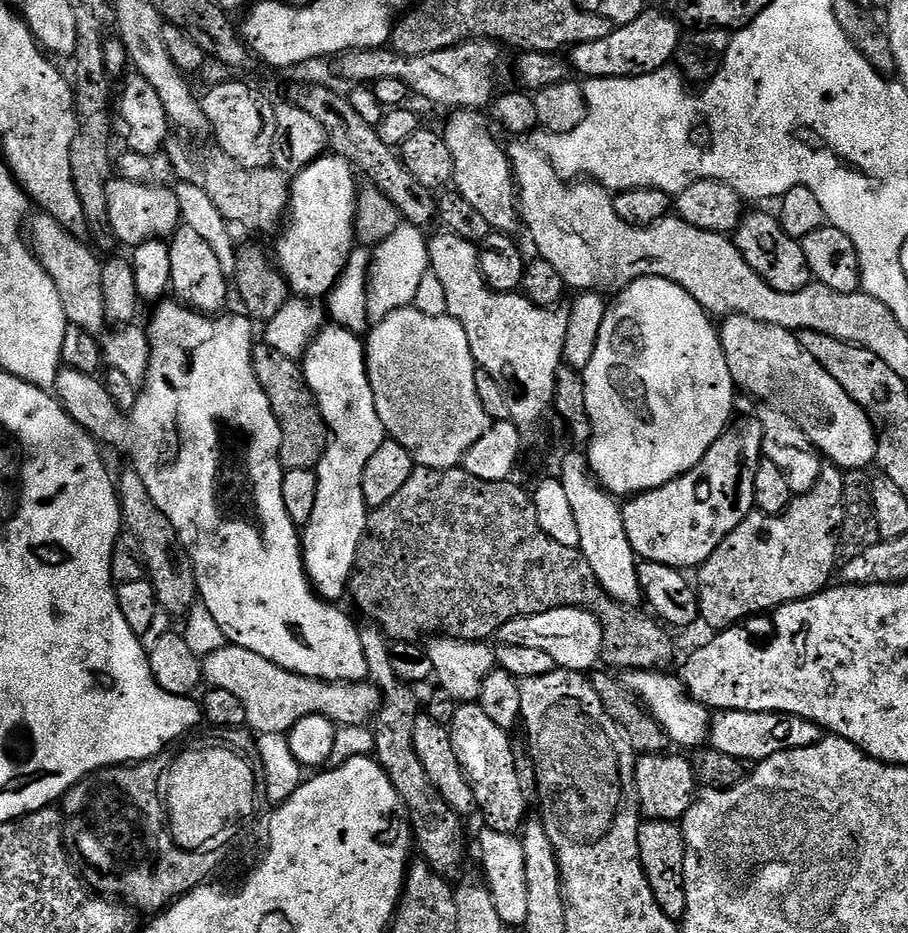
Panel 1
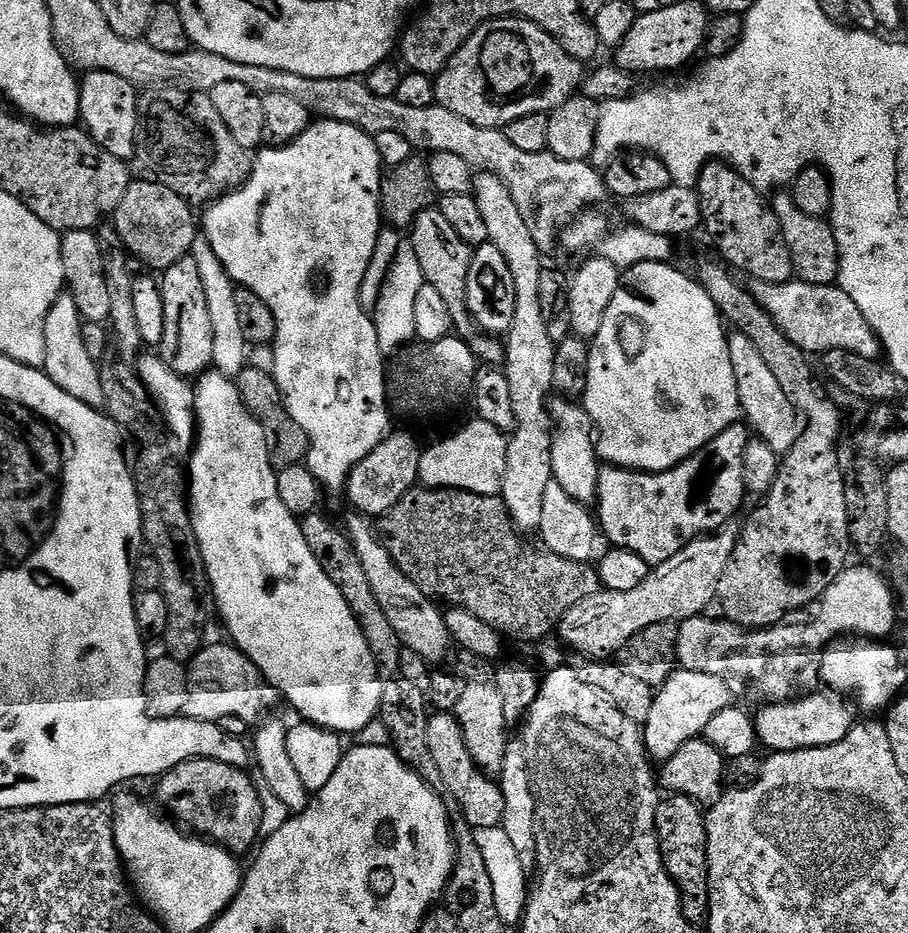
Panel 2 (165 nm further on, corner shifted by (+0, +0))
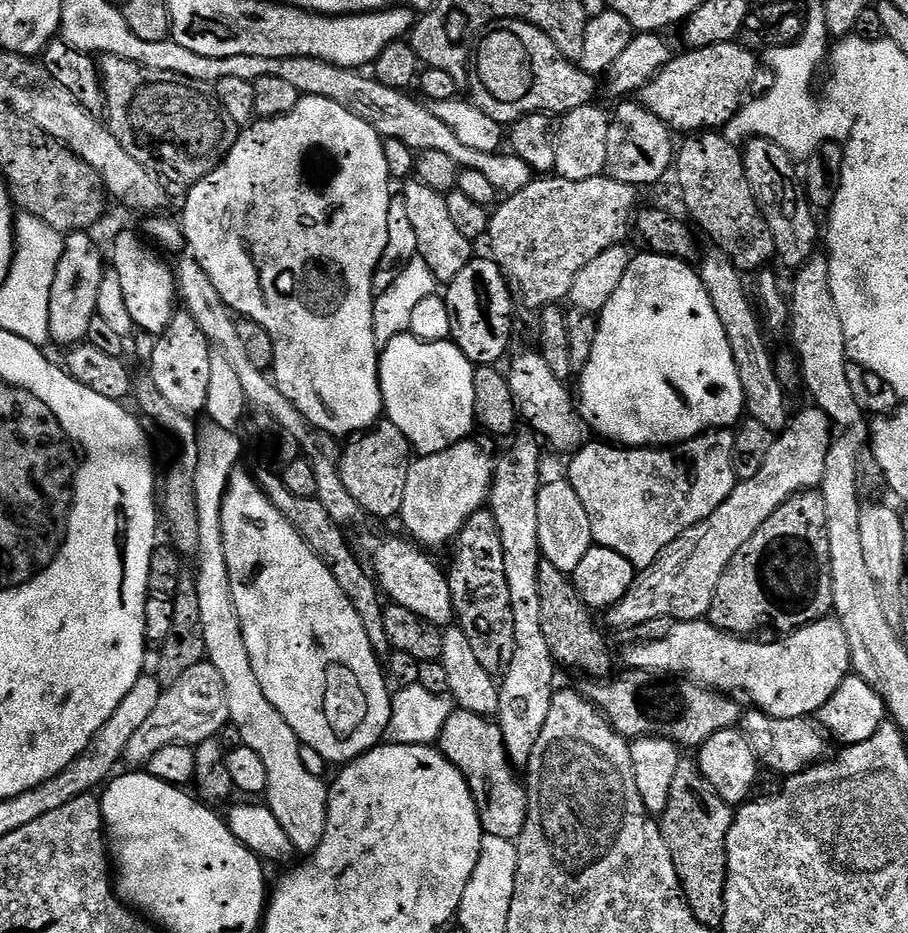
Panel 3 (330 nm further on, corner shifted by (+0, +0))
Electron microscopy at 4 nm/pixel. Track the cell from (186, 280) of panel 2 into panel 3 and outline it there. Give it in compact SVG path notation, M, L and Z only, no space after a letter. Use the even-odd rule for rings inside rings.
M187 310L177 311L164 332L158 336L150 361L154 385L158 386L159 393L174 406L174 410L187 414L204 412L206 390L210 390L210 358L213 354L213 345L209 344L206 334L198 330L198 322L194 322Z

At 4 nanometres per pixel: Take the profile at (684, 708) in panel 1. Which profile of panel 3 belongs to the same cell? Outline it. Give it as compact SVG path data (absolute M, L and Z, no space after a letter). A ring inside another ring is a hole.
M748 710L742 716L742 731L750 746L754 750L757 760L765 769L781 772L781 777L793 776L795 772L802 772L814 764L825 759L829 737L815 719L802 718L774 718L759 710Z

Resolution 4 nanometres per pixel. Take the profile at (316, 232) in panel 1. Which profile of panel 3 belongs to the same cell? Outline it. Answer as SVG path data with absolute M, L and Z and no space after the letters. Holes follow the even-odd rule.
M301 96L298 106L294 106L294 110L290 110L290 114L285 116L275 116L269 120L263 118L257 119L255 122L247 125L237 135L234 146L228 152L228 157L217 166L210 174L206 174L206 178L202 178L193 188L189 188L184 200L184 220L182 219L182 227L184 230L184 243L191 259L197 260L202 266L202 270L206 270L206 274L210 274L210 282L214 282L218 294L222 294L222 302L226 302L226 306L235 310L243 319L258 322L258 326L262 326L266 330L266 334L270 334L270 338L274 342L274 362L271 371L274 373L274 383L276 387L282 390L282 394L286 394L286 398L290 398L290 402L294 402L294 406L305 418L314 426L318 426L322 430L326 430L331 436L337 438L348 438L353 434L367 432L381 419L384 412L384 399L382 398L382 390L380 389L380 352L374 338L374 306L376 305L372 283L374 282L374 274L376 268L380 265L382 254L386 250L386 217L390 214L390 202L394 195L393 185L390 183L390 177L386 170L386 154L384 153L384 140L373 128L366 122L362 122L362 118L358 118L354 114L350 114L350 110L346 110L342 106L338 106L338 102L330 102L330 98L318 98L317 96Z

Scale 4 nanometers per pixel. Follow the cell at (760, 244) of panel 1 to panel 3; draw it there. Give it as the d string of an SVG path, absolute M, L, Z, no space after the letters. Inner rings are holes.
M705 130L687 137L674 156L674 177L680 183L684 204L692 215L691 223L725 252L741 274L767 269L776 256L774 234L758 210L758 202L746 178L741 149L716 130Z

